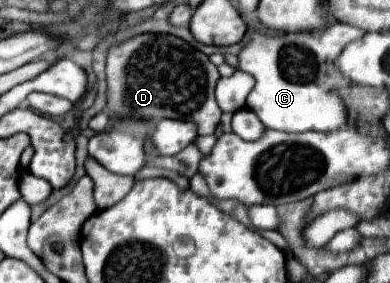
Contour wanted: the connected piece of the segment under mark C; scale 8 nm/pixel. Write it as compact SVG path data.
M340 21L320 33L288 33L276 37L254 33L252 41L238 55L238 69L256 79L256 87L246 99L246 107L258 115L266 129L284 133L332 133L348 127L354 117L338 91L354 87L354 83L340 75L334 61L348 43L364 37L364 33L366 31Z

